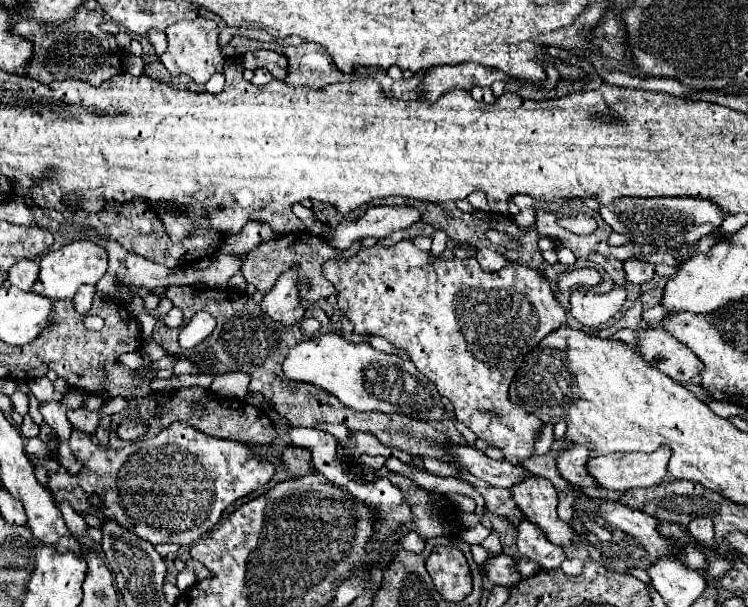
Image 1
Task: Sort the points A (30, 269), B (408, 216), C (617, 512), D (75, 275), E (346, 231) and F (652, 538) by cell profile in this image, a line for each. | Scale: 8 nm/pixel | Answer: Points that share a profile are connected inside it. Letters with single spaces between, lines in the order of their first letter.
A
B E
C F
D

